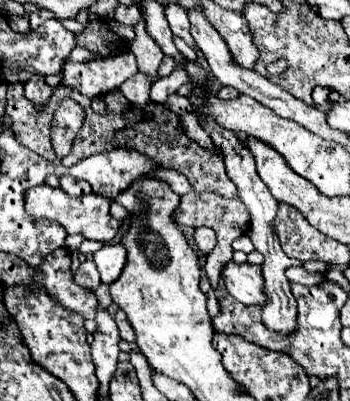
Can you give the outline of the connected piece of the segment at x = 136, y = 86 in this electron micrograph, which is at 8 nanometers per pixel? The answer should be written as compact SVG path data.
M138 72L120 86L120 92L126 96L126 100L130 100L130 104L148 104L150 102L150 96L148 96L150 78Z

